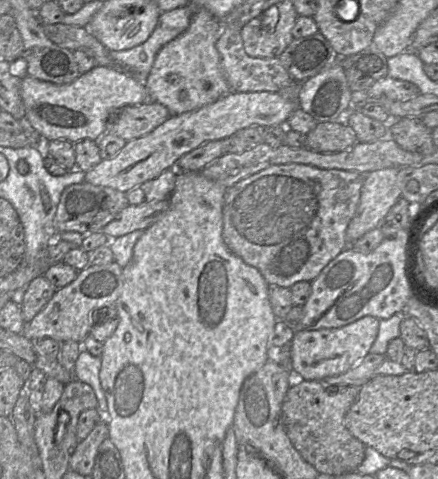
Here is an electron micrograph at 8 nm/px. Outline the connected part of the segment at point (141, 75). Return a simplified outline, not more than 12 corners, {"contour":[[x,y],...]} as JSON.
{"contour":[[158,25],[142,44],[109,51],[144,82],[157,53],[180,34]]}

